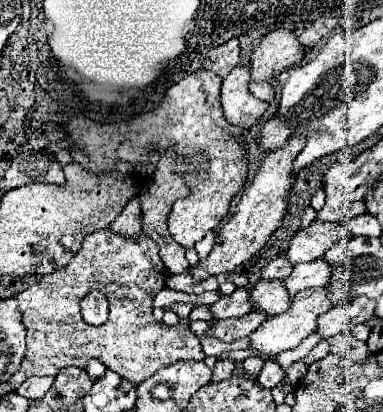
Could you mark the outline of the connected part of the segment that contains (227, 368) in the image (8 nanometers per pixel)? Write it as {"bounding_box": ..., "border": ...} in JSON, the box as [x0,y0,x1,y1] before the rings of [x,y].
{"bounding_box":[211,359,233,383],"border":[[[225,359],[225,361],[217,361],[217,365],[215,365],[215,369],[213,369],[213,377],[211,377],[211,381],[213,383],[219,383],[219,381],[223,381],[223,379],[227,379],[231,373],[233,373],[233,359]]]}

